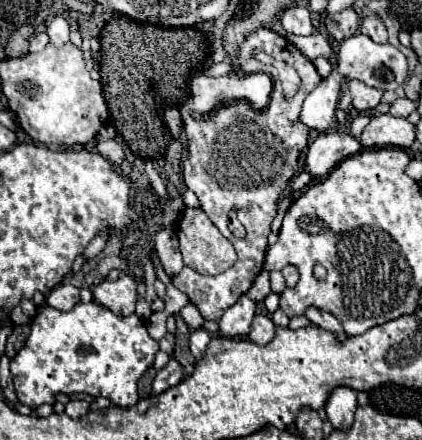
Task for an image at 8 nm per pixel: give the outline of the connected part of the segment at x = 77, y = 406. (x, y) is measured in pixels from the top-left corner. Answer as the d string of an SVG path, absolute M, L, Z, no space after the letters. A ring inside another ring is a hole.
M71 400L71 402L67 404L65 412L67 412L67 416L71 416L71 418L81 418L81 416L85 416L85 414L89 412L89 404L83 402L83 400Z

